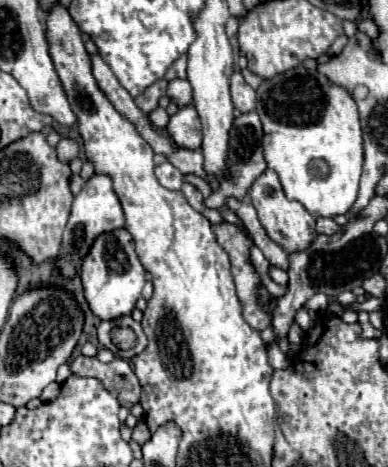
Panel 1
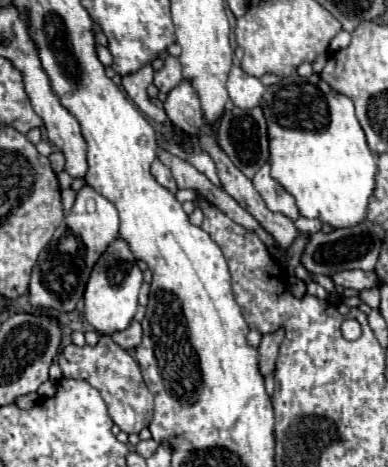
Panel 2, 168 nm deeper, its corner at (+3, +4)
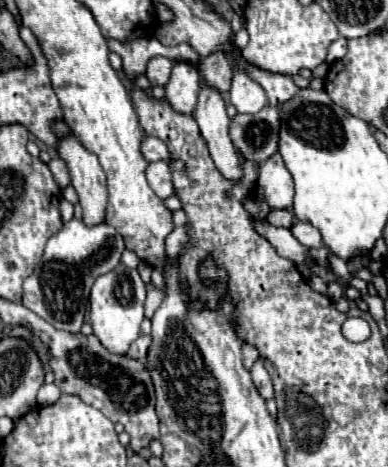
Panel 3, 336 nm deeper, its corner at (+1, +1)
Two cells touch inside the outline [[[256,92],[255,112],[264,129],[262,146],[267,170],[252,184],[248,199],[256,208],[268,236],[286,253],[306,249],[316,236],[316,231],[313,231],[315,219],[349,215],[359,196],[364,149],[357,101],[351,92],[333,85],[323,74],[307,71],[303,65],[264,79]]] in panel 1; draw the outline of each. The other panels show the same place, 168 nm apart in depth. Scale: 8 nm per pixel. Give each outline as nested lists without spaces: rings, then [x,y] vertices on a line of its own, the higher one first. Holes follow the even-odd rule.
[[[303,65],[274,78],[264,79],[256,92],[255,112],[258,113],[264,129],[263,154],[267,168],[278,175],[284,196],[288,200],[300,202],[314,219],[333,219],[343,214],[349,215],[359,196],[364,161],[363,134],[357,101],[352,98],[351,92],[333,85],[323,74],[307,71]]]
[[[267,168],[260,177],[252,184],[248,199],[251,200],[252,205],[256,208],[260,223],[264,226],[268,236],[276,241],[286,253],[299,251],[308,248],[312,244],[313,237],[316,236],[316,231],[313,231],[315,219],[310,216],[306,208],[295,202],[295,200],[288,200],[282,192],[280,179],[274,170]]]

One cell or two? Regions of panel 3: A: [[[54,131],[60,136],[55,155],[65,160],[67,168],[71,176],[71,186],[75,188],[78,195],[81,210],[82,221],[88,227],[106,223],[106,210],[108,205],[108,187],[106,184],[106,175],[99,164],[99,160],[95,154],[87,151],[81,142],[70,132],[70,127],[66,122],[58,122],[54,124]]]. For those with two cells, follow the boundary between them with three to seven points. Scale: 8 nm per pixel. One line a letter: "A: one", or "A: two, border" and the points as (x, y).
A: one

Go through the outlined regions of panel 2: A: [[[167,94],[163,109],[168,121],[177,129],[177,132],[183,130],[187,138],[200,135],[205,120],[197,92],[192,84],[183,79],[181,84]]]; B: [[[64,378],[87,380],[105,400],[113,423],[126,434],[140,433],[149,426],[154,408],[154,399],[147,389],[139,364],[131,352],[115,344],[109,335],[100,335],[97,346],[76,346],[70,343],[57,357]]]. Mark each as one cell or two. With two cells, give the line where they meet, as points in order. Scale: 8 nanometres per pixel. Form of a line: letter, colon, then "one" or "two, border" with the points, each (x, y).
A: one
B: one

